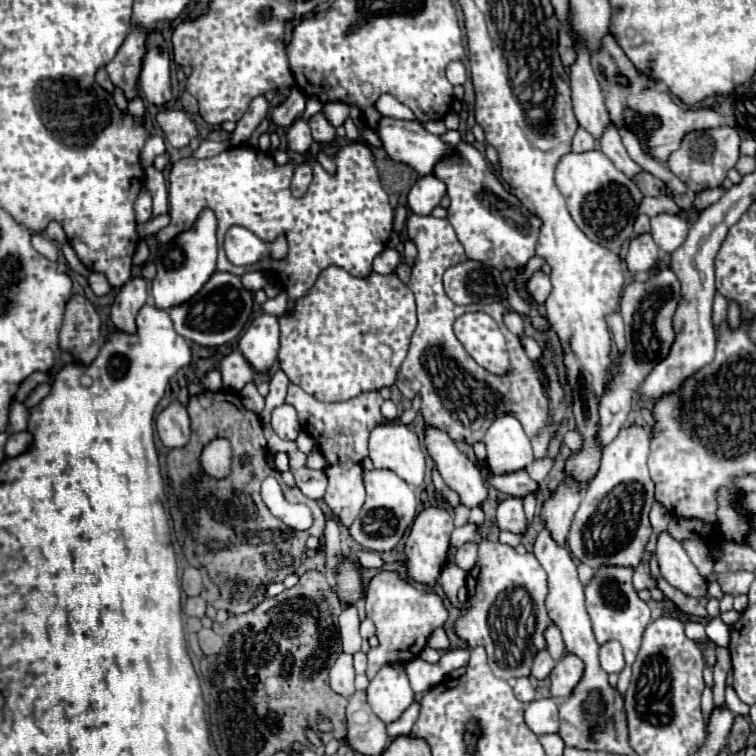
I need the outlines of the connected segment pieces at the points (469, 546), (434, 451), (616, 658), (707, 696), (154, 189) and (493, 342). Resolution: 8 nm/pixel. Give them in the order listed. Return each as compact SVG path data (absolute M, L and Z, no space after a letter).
M466 542L466 544L456 552L454 564L468 572L468 570L476 564L476 552L478 552L478 544L476 544L476 542Z
M426 426L424 446L428 450L428 456L434 460L434 466L440 472L442 480L460 494L464 506L474 508L486 500L488 492L478 468L468 460L464 452L458 450L454 440L444 430Z
M608 642L600 648L600 664L602 668L612 674L612 672L622 672L624 668L624 656L622 656L622 646L618 642Z
M706 688L706 690L702 692L702 716L704 716L705 724L710 720L712 710L714 710L713 692L710 692L710 688Z
M148 166L144 170L144 174L146 174L146 188L150 190L150 194L154 198L152 218L160 216L160 214L166 214L169 210L168 190L166 190L166 182L164 182L162 172L158 172L154 166Z
M472 312L460 316L454 324L454 332L480 366L494 374L506 374L510 370L504 336L488 314Z

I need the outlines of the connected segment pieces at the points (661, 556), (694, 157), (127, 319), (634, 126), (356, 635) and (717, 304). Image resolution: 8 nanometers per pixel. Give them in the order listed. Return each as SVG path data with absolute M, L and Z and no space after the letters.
M662 532L658 536L656 558L660 574L668 584L694 598L704 598L708 594L706 580L700 576L700 572L684 552L682 544L674 540L668 532Z
M730 126L710 128L710 130L692 130L684 134L680 148L670 154L668 168L676 178L680 178L690 190L700 192L706 188L718 188L726 178L728 170L736 166L740 156L740 134Z
M132 278L130 282L126 282L126 286L122 286L110 310L110 320L116 330L126 334L136 332L136 314L146 304L146 296L148 286L144 278Z
M624 108L622 112L622 118L624 118L624 124L638 136L638 134L650 134L654 130L658 130L658 126L662 124L658 116L642 116L638 114L636 110L630 110L630 108Z
M354 606L344 608L340 614L340 638L342 638L342 648L348 654L356 654L360 650L362 638L360 638L360 618Z
M716 294L716 298L714 298L714 326L724 322L726 314L728 314L728 302L722 294Z

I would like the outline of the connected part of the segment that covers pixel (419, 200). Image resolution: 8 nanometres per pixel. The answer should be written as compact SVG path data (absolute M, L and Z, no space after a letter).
M426 174L418 178L416 184L412 186L408 194L408 206L414 214L426 216L440 204L444 194L446 194L446 184L434 174Z

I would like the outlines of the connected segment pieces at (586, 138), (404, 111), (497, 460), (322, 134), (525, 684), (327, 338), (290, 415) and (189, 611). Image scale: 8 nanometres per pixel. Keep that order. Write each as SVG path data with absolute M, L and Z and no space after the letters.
M580 128L572 140L572 152L588 152L588 150L594 150L596 148L596 142L594 138L584 130Z
M390 94L380 96L378 102L376 102L376 108L378 108L378 112L380 112L382 116L392 116L392 118L402 118L402 120L416 120L414 114L412 114L412 110L406 108L404 104L400 104L400 102L398 102L394 96L390 96Z
M506 414L492 422L484 436L486 466L494 474L510 474L524 470L534 462L532 442L524 434L520 422Z
M318 112L314 114L310 120L310 130L312 130L312 138L318 142L318 144L332 144L334 138L336 138L336 128L326 120L324 112Z
M516 678L512 682L512 686L514 686L514 694L520 702L532 702L534 700L534 688L532 688L528 678Z
M330 266L326 270L322 270L322 274L318 276L318 282L314 282L314 286L310 288L310 292L302 298L298 298L292 306L290 312L284 312L282 316L278 316L280 322L280 368L286 372L286 376L290 378L292 384L298 384L304 392L312 394L316 400L320 402L342 402L342 400L350 400L362 392L370 392L370 390L380 390L380 388L390 388L396 382L398 376L398 366L404 362L408 346L410 346L411 336L417 326L416 303L414 295L410 288L396 276L396 274L376 274L370 272L366 278L354 278L350 272L342 270L340 266Z
M282 404L272 410L272 428L282 440L296 440L302 430L296 410L290 404Z
M200 596L188 598L184 612L186 612L186 616L198 616L198 618L202 618L204 612L206 612L206 602Z

